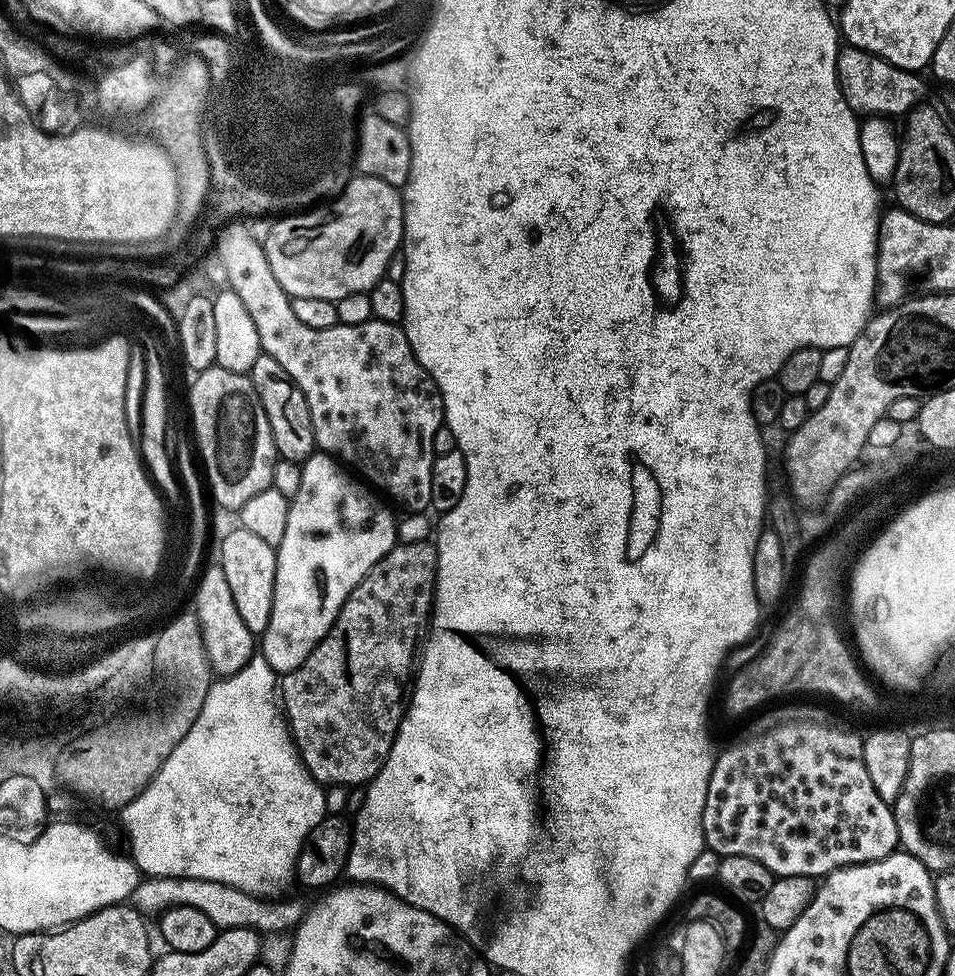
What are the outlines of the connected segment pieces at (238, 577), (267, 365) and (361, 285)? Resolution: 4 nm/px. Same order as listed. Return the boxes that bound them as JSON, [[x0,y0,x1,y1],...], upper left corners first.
[[218,526,276,634],[250,354,316,462],[262,178,404,300]]

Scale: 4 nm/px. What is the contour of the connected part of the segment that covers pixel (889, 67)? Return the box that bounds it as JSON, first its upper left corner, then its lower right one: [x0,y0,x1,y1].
[836,46,925,118]

